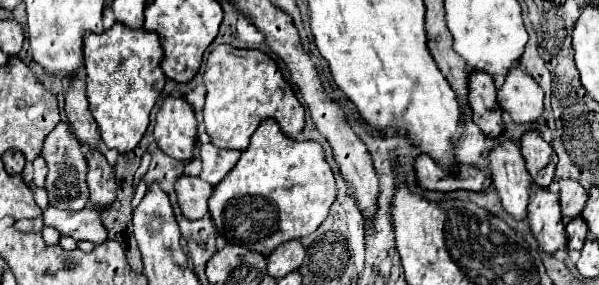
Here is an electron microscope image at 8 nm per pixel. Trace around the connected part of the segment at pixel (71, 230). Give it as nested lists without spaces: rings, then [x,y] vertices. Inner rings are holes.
[[[48,206],[42,212],[44,226],[56,228],[62,236],[72,236],[74,240],[90,240],[94,244],[104,242],[106,228],[100,222],[100,214],[96,210],[82,208],[78,212],[58,210]]]

